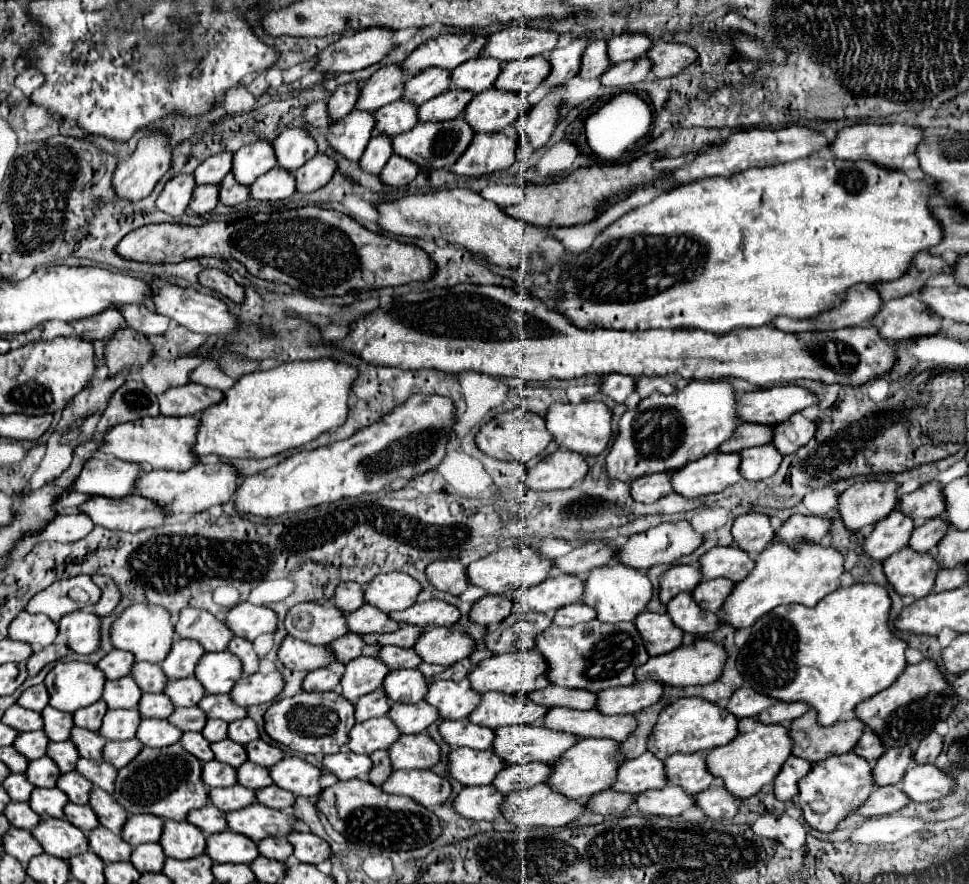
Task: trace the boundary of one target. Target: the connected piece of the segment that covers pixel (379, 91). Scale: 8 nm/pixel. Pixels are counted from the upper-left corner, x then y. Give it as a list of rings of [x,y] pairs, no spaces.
[[[397,64],[381,66],[361,88],[355,110],[361,112],[375,112],[377,108],[395,102],[401,98],[401,88],[407,76],[401,72]]]

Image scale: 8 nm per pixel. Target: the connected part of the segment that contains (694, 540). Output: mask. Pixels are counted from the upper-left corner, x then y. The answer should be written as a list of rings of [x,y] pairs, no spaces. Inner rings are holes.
[[[681,520],[677,524],[659,524],[643,534],[629,536],[627,542],[617,548],[615,560],[629,566],[629,568],[635,568],[635,570],[647,570],[655,564],[673,564],[673,560],[679,560],[681,556],[691,554],[699,544],[701,544],[701,534],[697,534],[689,526],[689,522]]]

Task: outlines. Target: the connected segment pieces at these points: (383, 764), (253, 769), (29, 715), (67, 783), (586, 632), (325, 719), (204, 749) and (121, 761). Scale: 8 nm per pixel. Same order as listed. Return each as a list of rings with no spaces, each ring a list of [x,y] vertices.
[[[377,750],[369,756],[373,760],[373,768],[369,770],[369,782],[379,786],[387,780],[387,776],[393,772],[389,768],[389,756],[387,756],[387,750]]]
[[[245,762],[237,768],[237,782],[251,790],[265,788],[265,786],[273,784],[273,780],[269,780],[269,770],[261,768],[259,764],[253,764],[253,762]]]
[[[13,704],[13,706],[9,706],[5,710],[5,714],[1,716],[1,722],[11,726],[11,728],[17,728],[17,732],[31,732],[31,730],[41,728],[39,712],[29,712],[29,710],[25,710],[25,708],[17,706],[17,704]]]
[[[73,770],[73,772],[61,774],[57,778],[57,788],[67,794],[69,802],[87,804],[89,802],[89,790],[93,788],[93,784],[89,784],[89,780],[85,780],[79,772]]]
[[[589,620],[569,628],[549,626],[535,636],[535,650],[547,662],[545,678],[549,684],[563,688],[581,688],[587,692],[633,684],[635,668],[649,660],[641,636],[637,628],[633,628],[633,622],[601,624],[599,620]]]
[[[299,692],[291,698],[275,700],[265,712],[263,730],[271,740],[301,754],[335,754],[345,746],[347,732],[353,728],[353,704],[339,692]]]
[[[183,732],[179,744],[193,754],[195,758],[199,758],[201,762],[209,762],[213,758],[213,752],[209,748],[209,742],[201,736],[201,732]]]
[[[137,738],[125,742],[107,742],[103,746],[103,760],[115,768],[123,768],[129,764],[129,760],[133,760],[133,756],[137,756],[137,752],[141,752],[141,748],[143,746],[137,744]]]

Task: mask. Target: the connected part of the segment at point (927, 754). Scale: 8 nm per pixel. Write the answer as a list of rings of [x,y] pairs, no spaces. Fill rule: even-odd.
[[[929,734],[921,740],[919,748],[913,752],[913,762],[915,764],[933,764],[941,748],[943,748],[943,738],[937,734]]]

